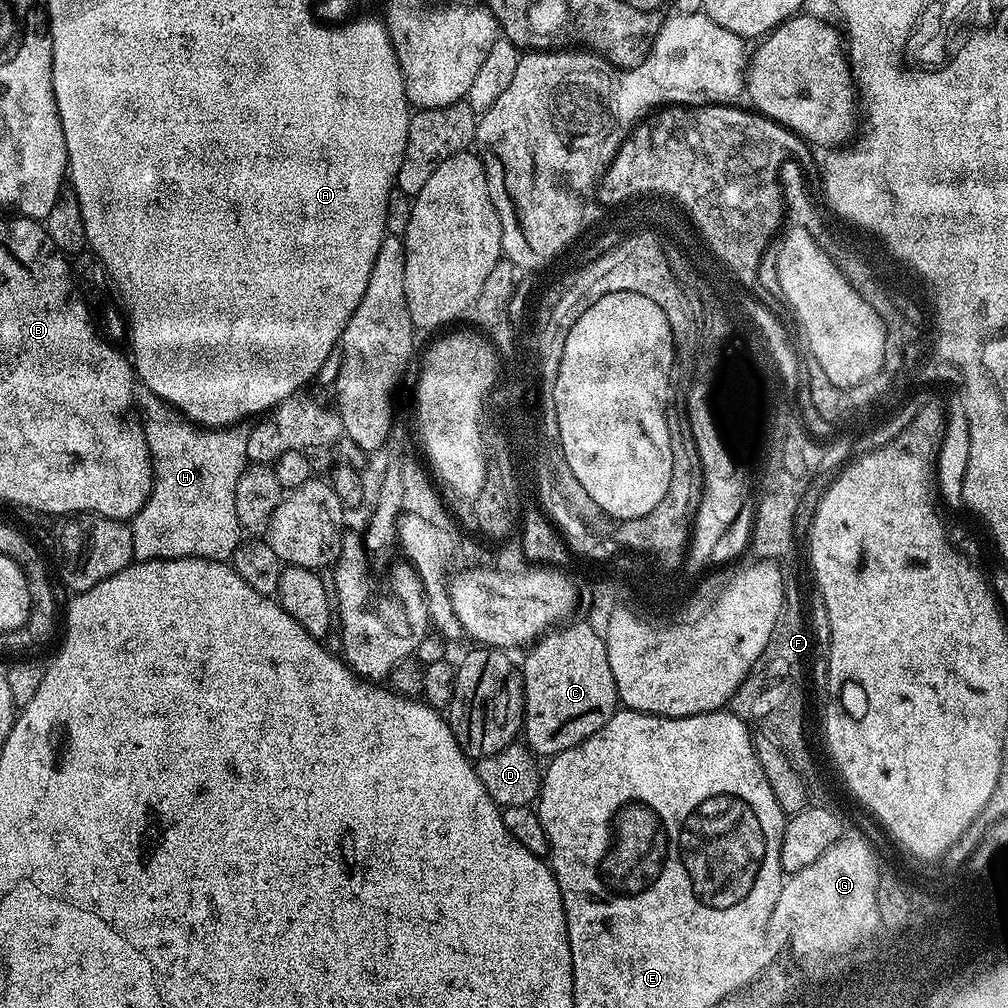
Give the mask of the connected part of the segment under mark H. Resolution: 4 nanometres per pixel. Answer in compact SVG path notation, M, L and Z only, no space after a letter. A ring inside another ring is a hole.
M143 391L136 392L136 404L141 413L144 411L148 415L143 426L152 456L152 492L139 514L130 521L133 557L137 561L177 560L187 556L231 561L232 553L242 542L238 513L234 510L234 486L238 486L238 478L249 465L246 454L249 425L241 422L226 428L205 428L181 416L155 391Z

